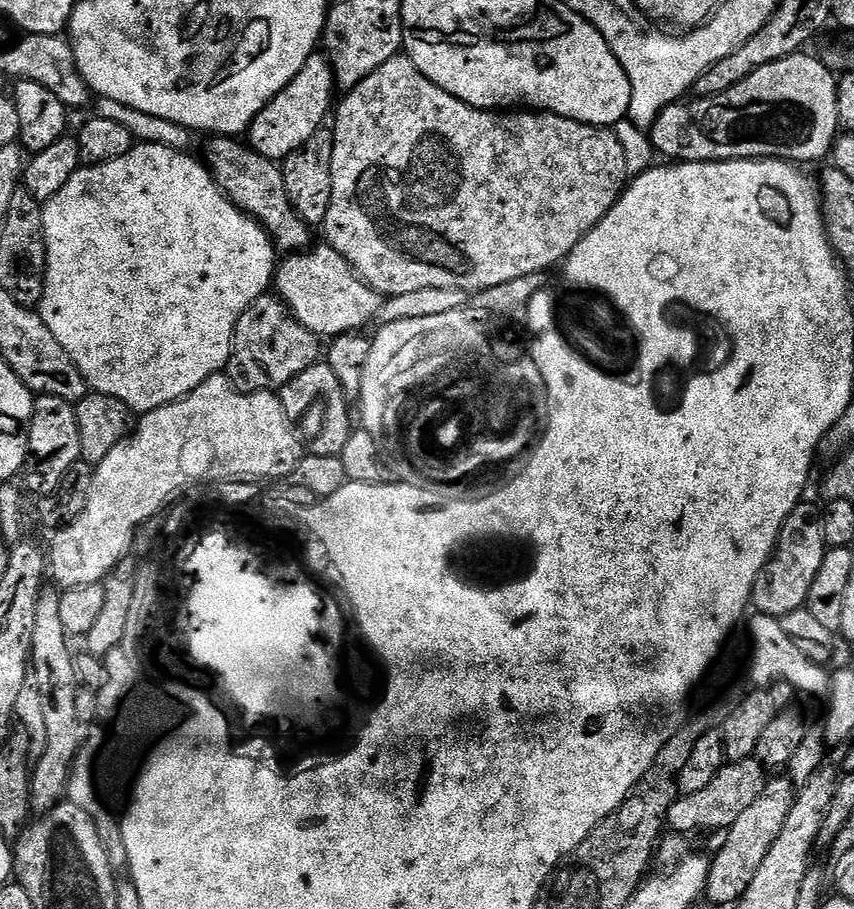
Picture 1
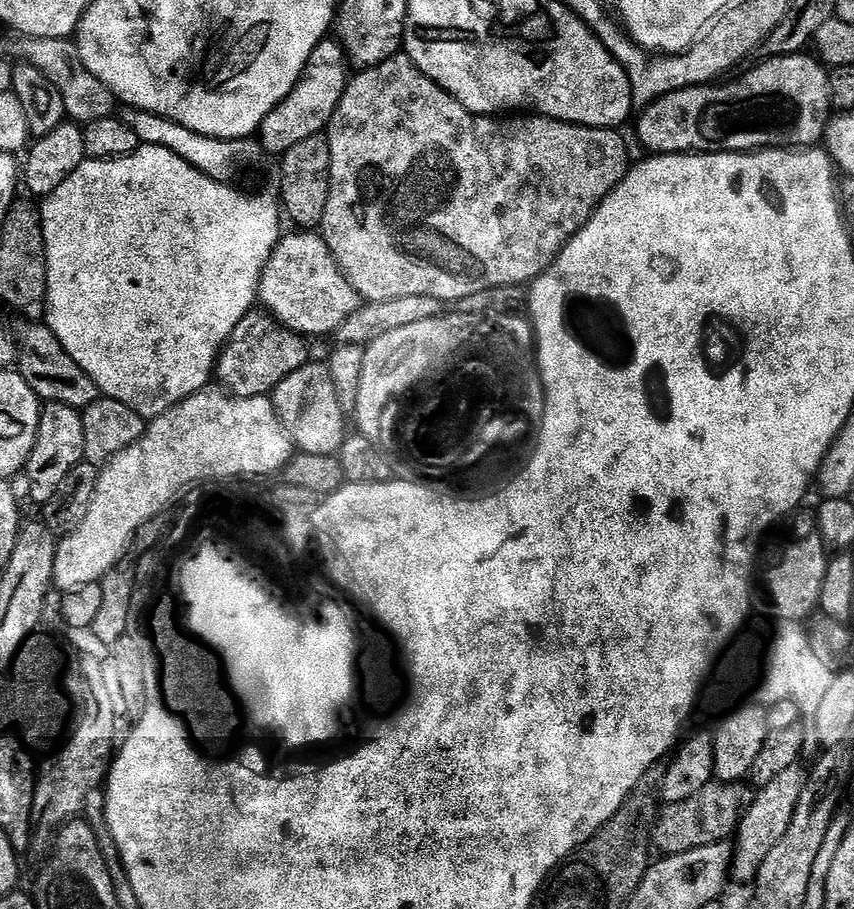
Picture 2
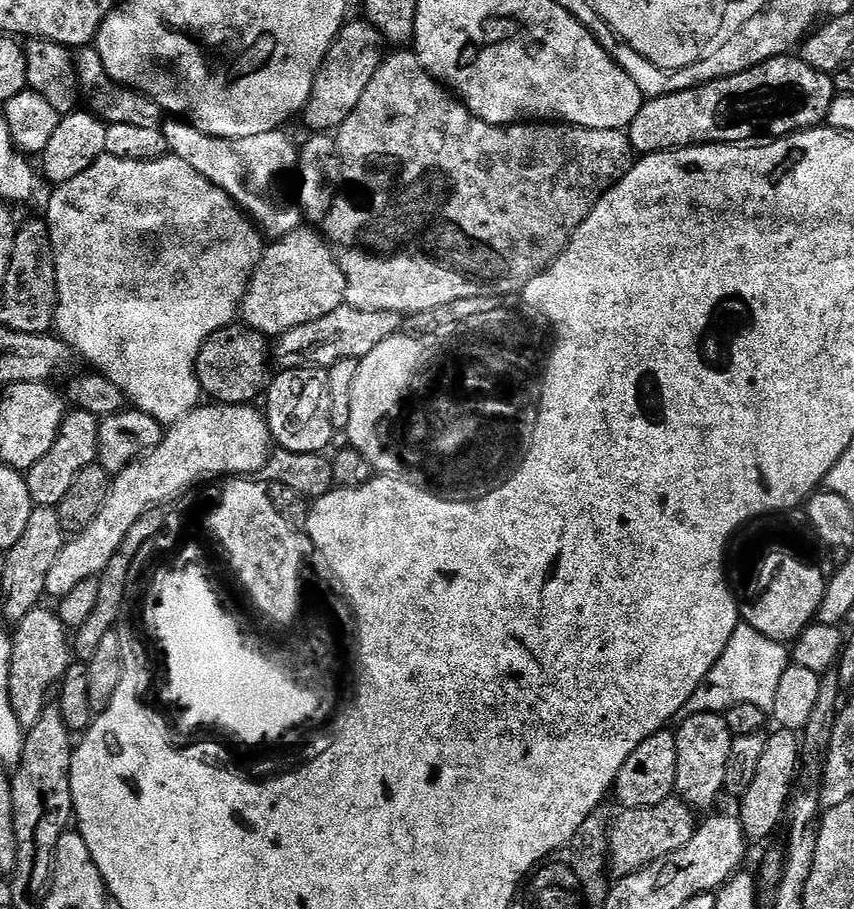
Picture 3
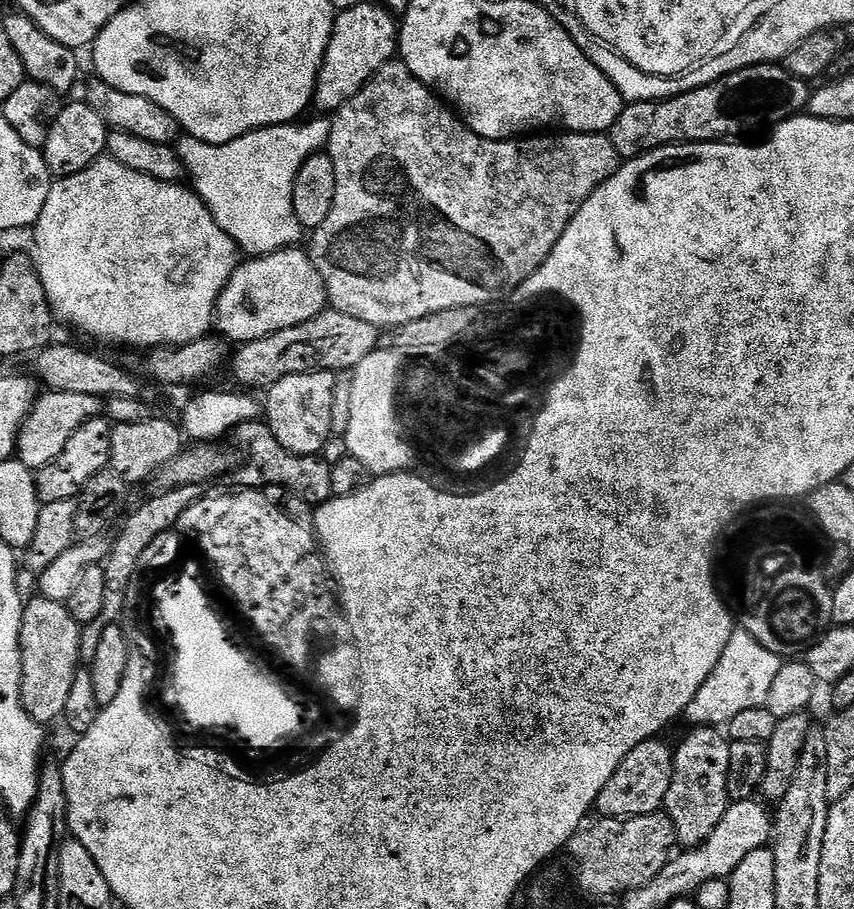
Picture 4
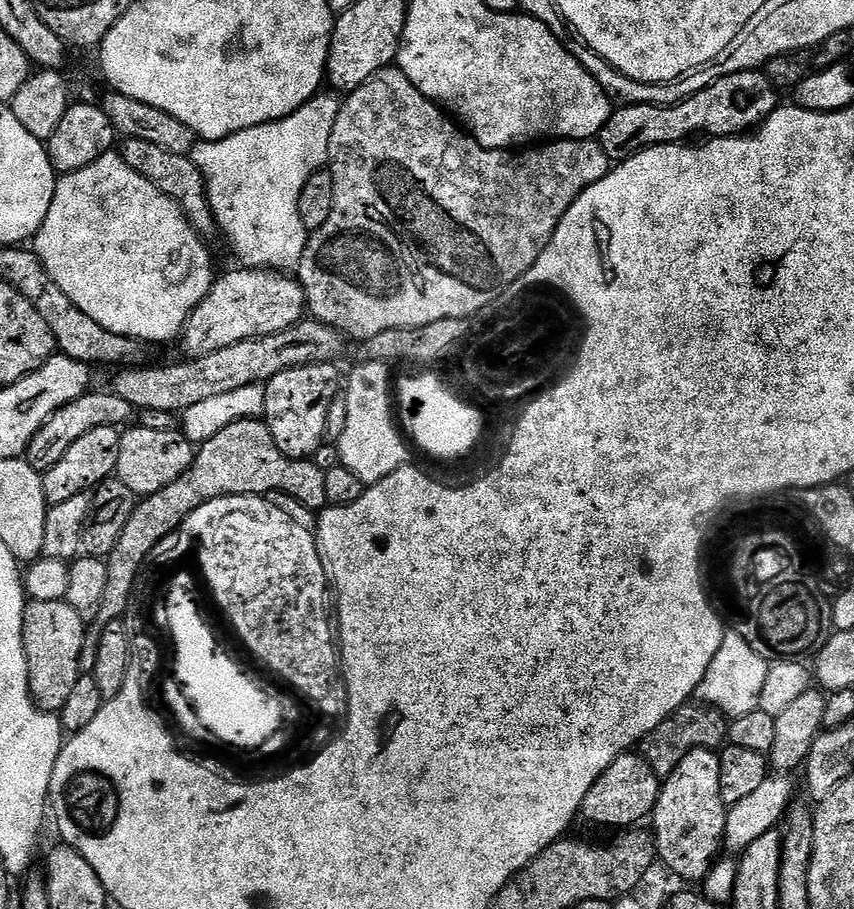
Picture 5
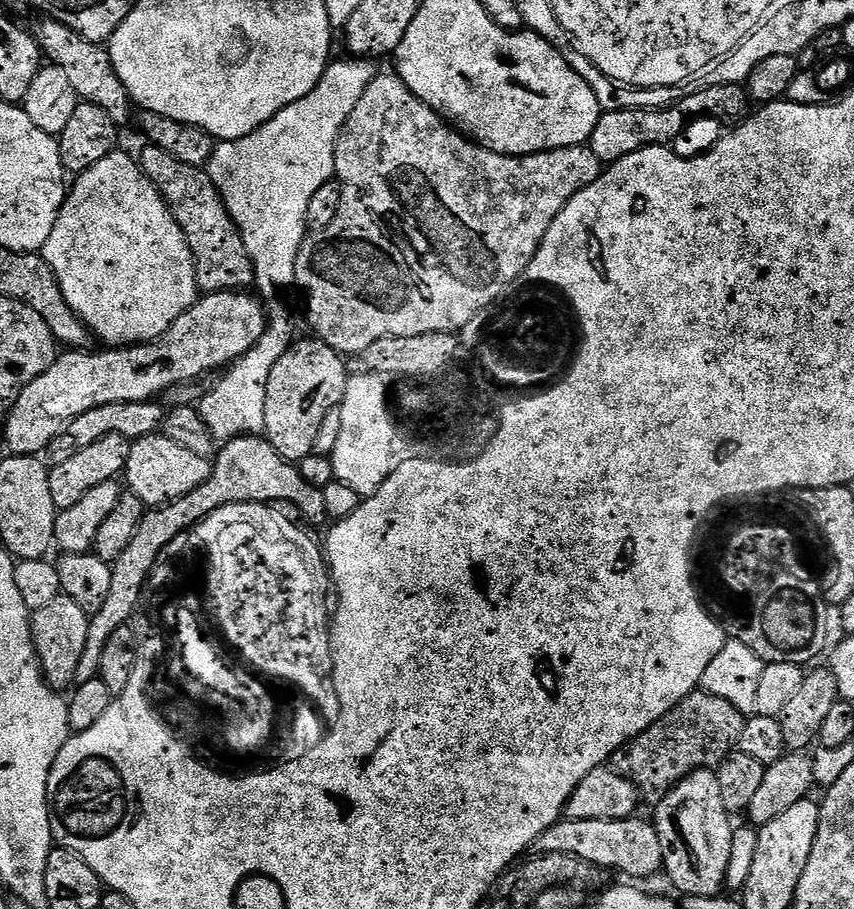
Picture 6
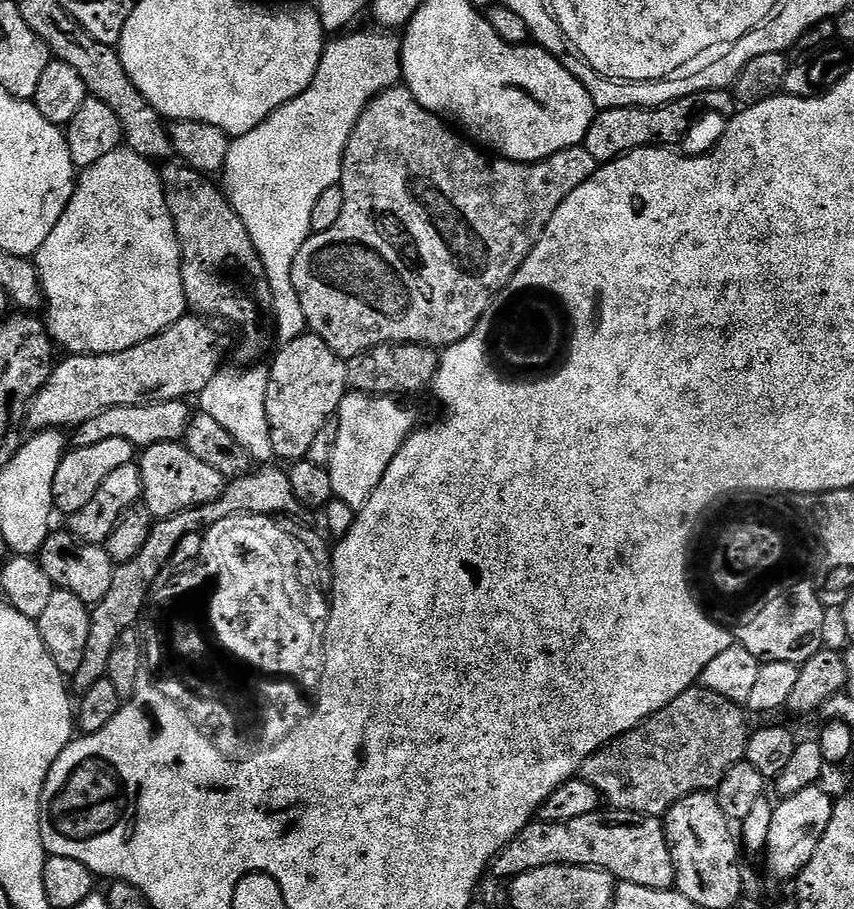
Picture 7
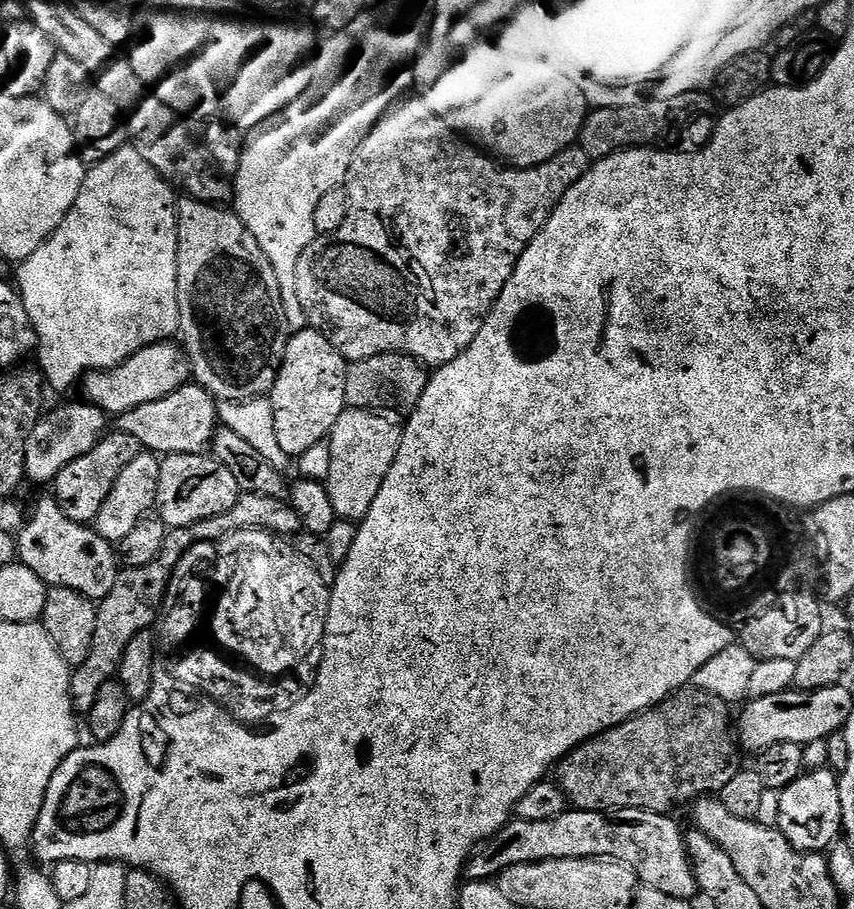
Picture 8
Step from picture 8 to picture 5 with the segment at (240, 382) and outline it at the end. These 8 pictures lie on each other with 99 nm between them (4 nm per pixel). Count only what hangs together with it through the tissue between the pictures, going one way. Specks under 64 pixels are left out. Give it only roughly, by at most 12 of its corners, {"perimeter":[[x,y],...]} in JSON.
{"perimeter":[[129,136],[120,157],[174,198],[201,236],[218,229],[192,157]]}

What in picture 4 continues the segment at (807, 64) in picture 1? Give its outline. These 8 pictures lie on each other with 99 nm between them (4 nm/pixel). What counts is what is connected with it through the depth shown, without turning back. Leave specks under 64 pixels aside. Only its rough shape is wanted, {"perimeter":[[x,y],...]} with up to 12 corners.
{"perimeter":[[759,64],[629,103],[606,135],[627,162],[728,142],[807,109],[809,81]]}

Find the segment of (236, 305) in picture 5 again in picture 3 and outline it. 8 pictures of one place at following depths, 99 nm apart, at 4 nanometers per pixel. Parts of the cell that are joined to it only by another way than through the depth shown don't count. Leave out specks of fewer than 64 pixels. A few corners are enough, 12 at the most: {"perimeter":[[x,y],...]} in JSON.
{"perimeter":[[319,231],[263,249],[243,323],[265,338],[345,303]]}

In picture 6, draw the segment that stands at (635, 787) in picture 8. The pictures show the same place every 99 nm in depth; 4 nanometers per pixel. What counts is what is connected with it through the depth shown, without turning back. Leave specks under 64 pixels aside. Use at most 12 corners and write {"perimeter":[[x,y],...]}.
{"perimeter":[[703,690],[612,755],[643,799],[737,751],[745,713]]}

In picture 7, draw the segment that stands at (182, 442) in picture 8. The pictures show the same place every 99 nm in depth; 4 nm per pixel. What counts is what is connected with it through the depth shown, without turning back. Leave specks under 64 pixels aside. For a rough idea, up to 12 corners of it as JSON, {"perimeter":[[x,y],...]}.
{"perimeter":[[183,400],[114,406],[77,424],[72,448],[122,438],[138,450],[180,442]]}

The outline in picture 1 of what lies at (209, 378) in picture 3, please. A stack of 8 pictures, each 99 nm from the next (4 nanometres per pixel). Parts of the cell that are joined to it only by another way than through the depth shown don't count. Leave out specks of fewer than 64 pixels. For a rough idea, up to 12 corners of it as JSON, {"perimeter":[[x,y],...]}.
{"perimeter":[[279,295],[238,322],[226,375],[279,390],[322,356]]}

